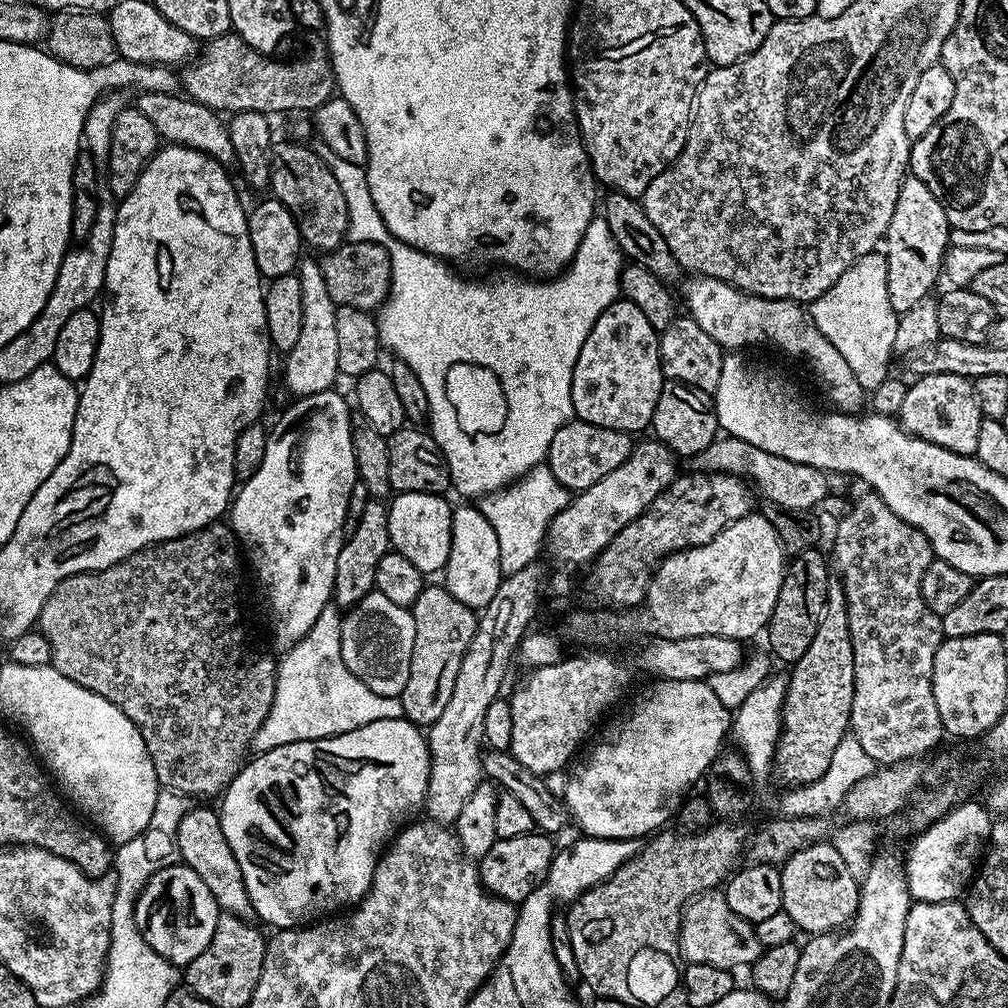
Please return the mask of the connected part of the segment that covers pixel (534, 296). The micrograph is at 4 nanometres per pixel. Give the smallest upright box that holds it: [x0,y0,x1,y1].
[315,143,626,494]

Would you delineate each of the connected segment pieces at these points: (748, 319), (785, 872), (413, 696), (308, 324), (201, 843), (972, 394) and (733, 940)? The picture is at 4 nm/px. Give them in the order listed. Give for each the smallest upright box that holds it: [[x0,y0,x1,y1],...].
[[682,274,866,414],[780,842,860,934],[399,583,478,726],[284,257,338,398],[176,807,256,921],[898,374,982,456],[680,891,761,970]]

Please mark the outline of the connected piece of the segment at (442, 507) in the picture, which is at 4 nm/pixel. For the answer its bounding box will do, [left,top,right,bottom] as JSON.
[387,492,453,574]

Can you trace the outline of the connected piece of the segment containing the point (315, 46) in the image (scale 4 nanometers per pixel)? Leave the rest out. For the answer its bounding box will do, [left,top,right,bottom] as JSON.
[183,36,337,114]

